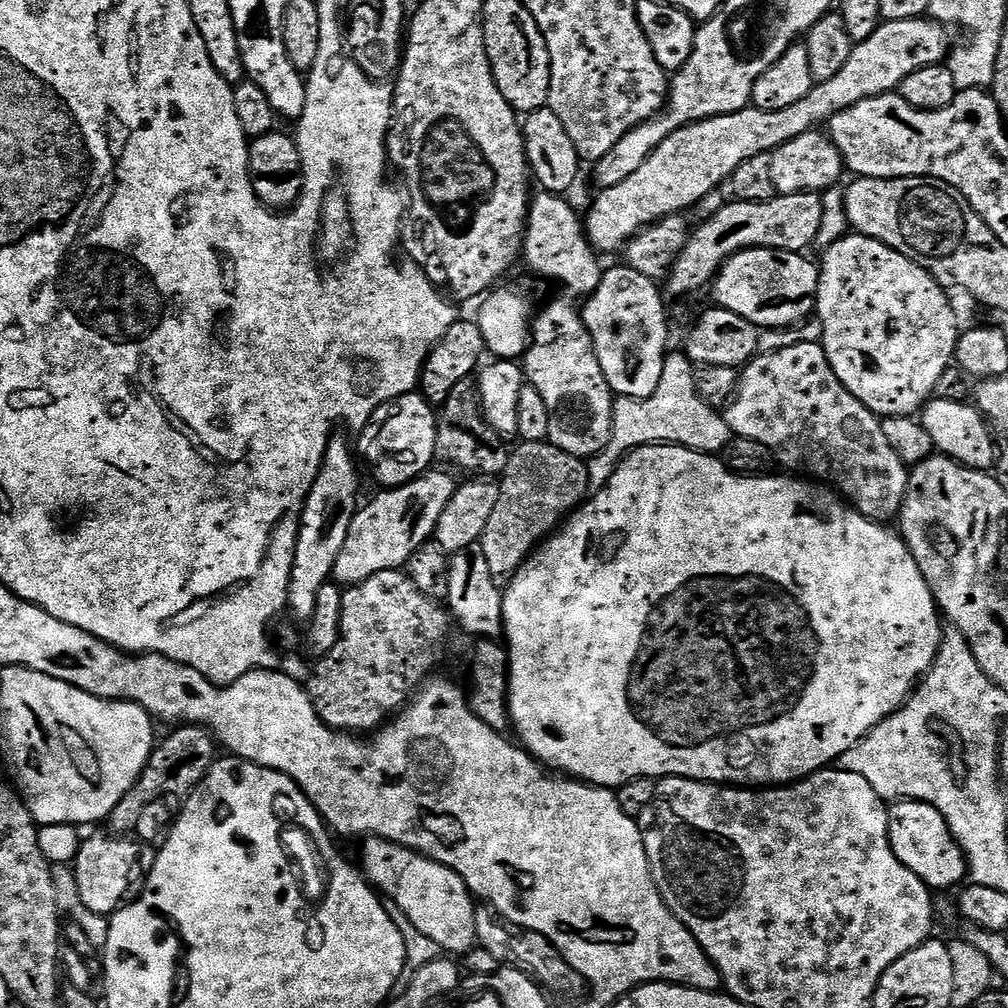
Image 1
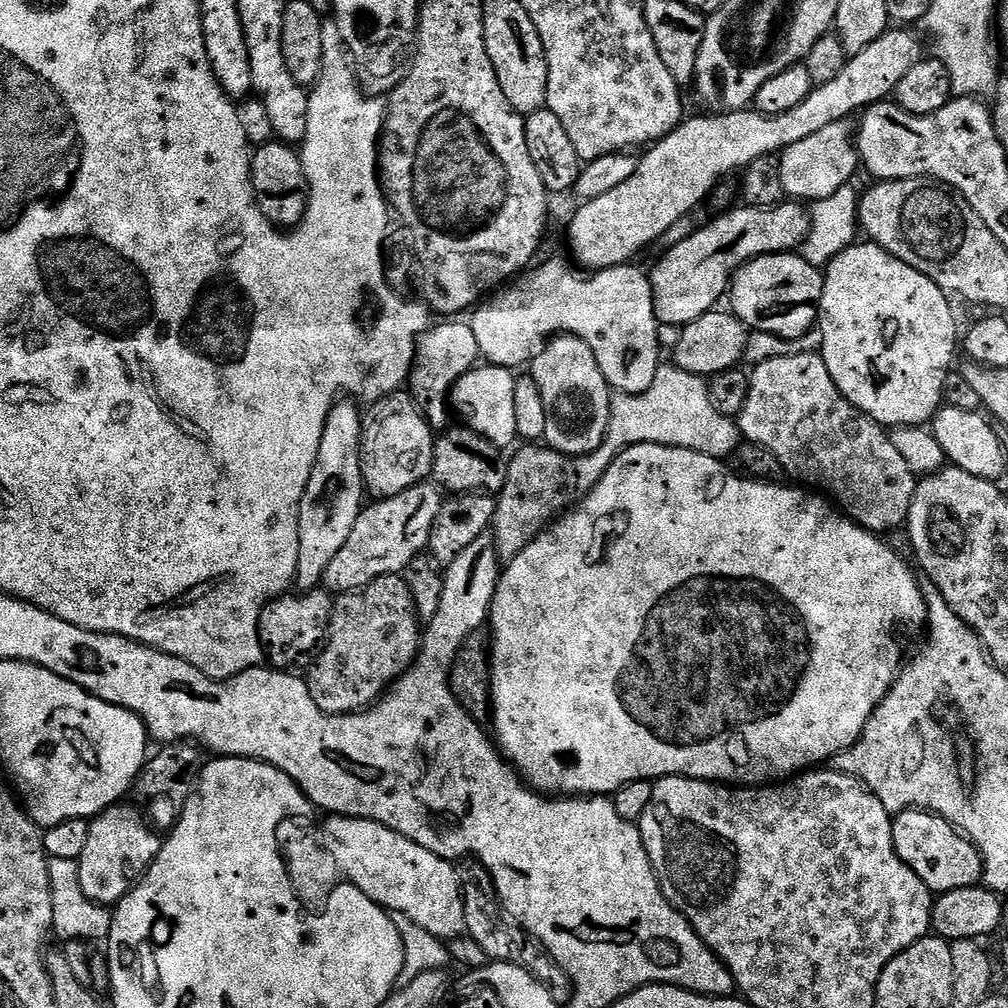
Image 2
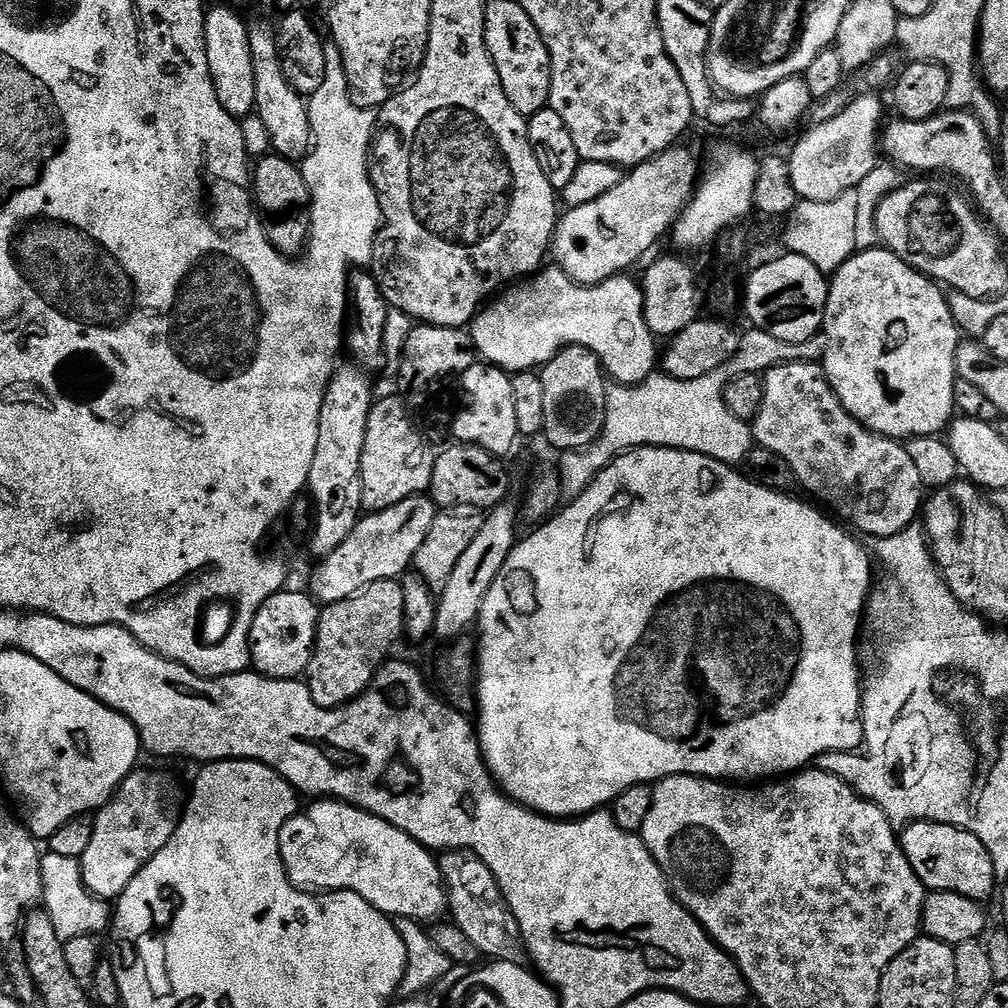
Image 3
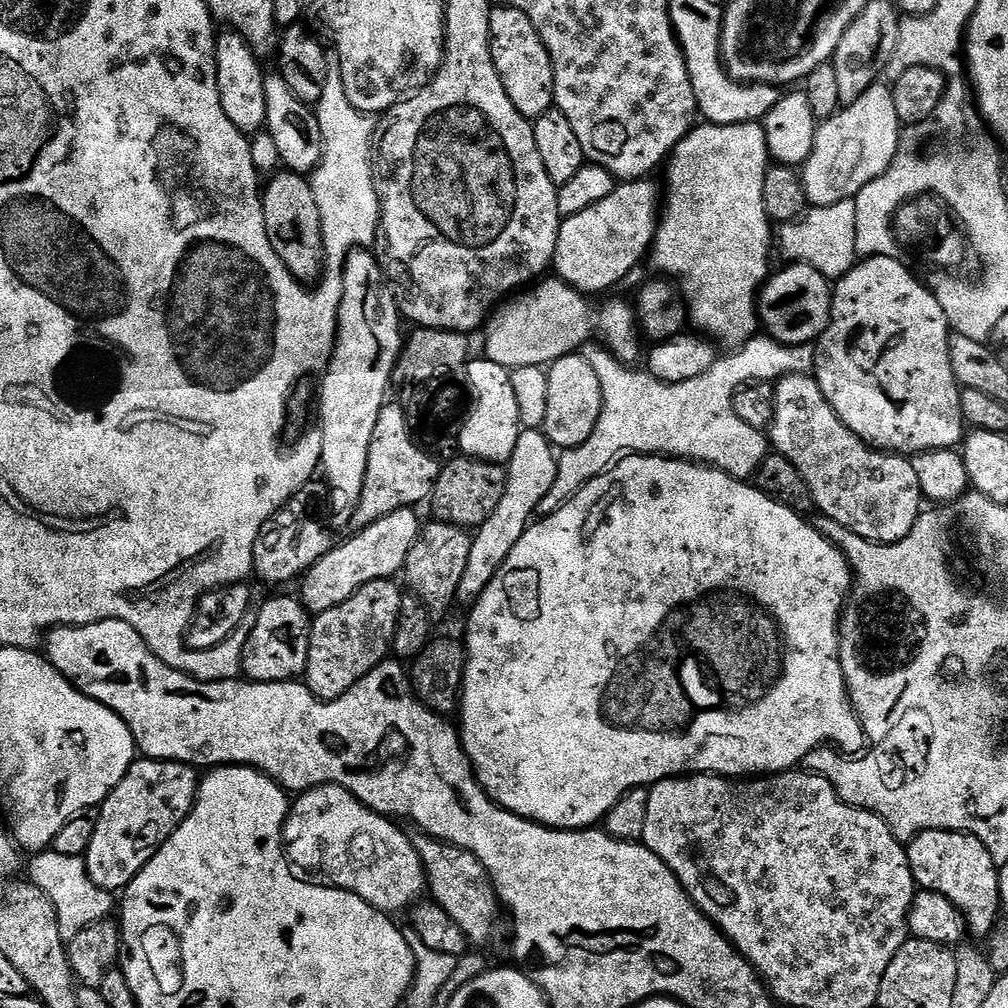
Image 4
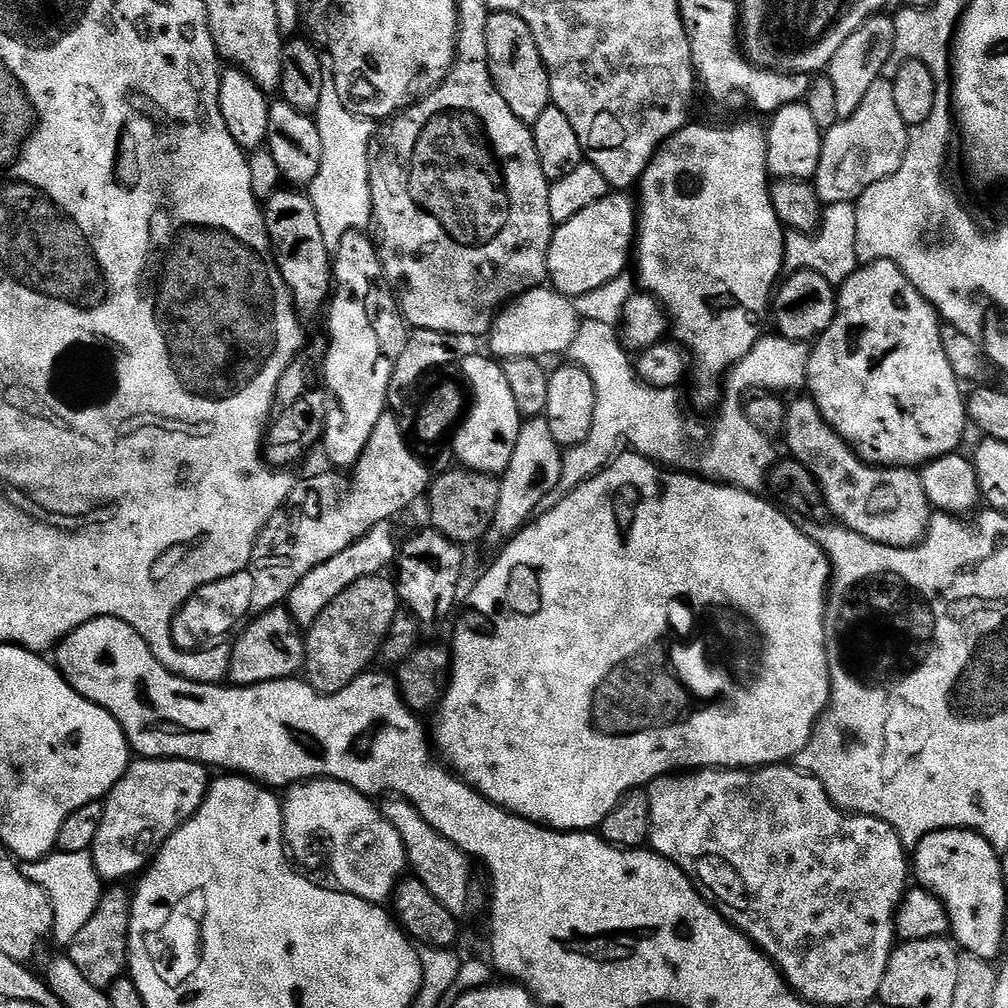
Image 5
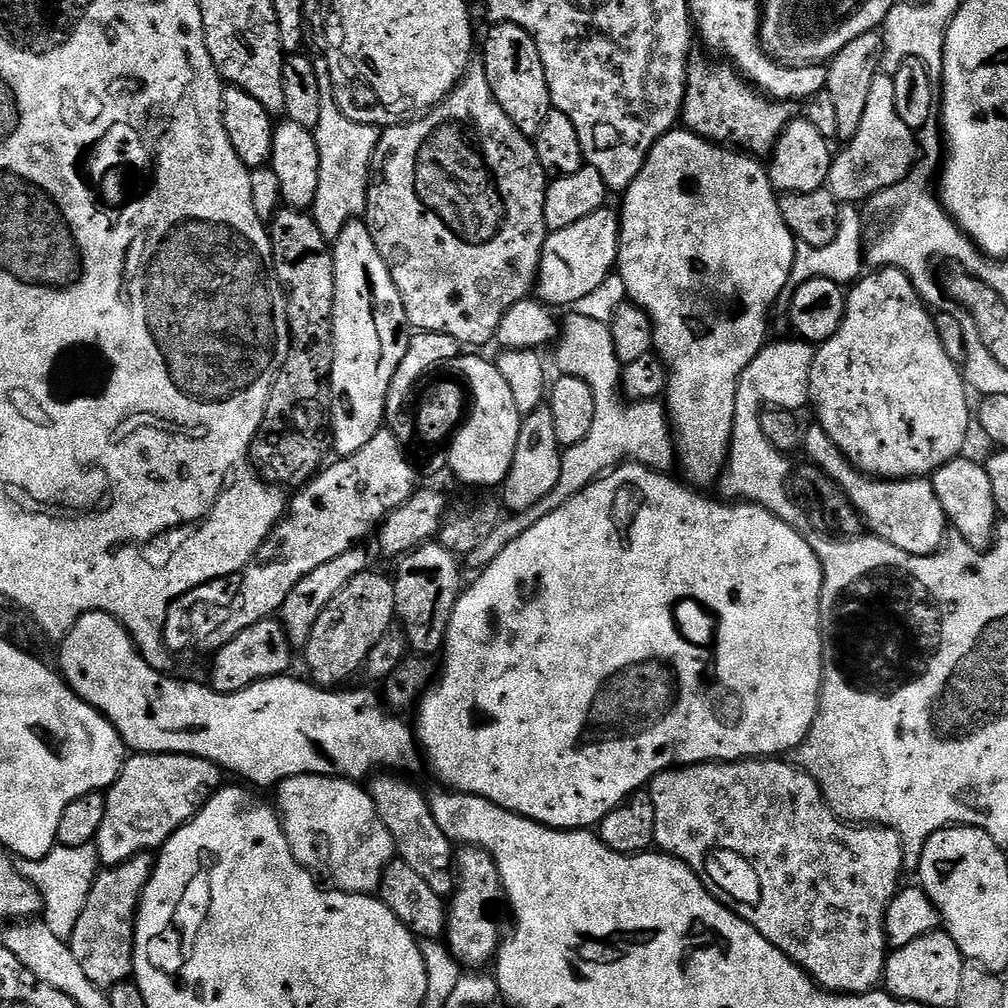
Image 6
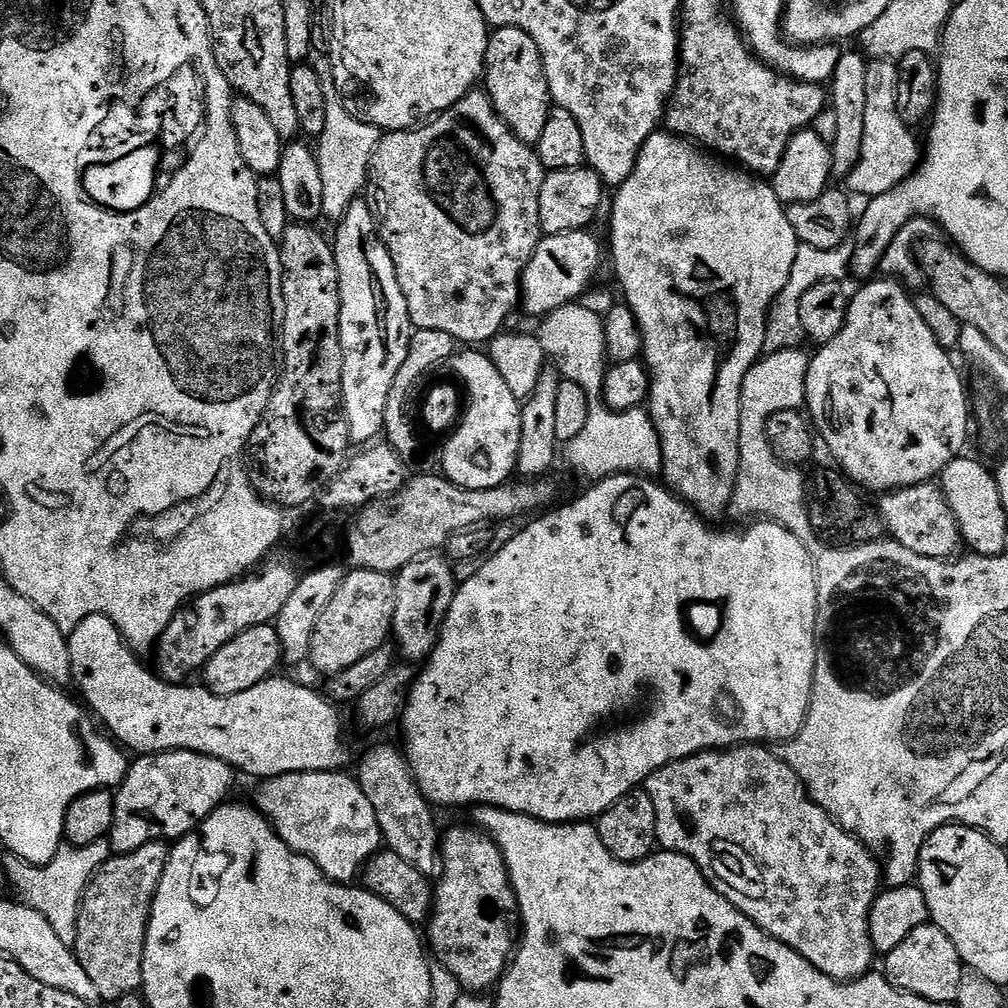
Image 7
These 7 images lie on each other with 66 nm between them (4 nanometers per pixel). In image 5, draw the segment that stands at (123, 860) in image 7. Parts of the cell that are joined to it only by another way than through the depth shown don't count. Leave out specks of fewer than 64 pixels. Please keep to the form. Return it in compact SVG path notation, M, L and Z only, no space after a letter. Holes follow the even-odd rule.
M108 886L104 889L104 896L98 902L98 910L90 922L74 938L74 942L67 945L66 954L78 966L78 970L95 988L108 990L116 979L125 975L128 966L128 935L130 934L130 914L132 913L132 892L124 886Z

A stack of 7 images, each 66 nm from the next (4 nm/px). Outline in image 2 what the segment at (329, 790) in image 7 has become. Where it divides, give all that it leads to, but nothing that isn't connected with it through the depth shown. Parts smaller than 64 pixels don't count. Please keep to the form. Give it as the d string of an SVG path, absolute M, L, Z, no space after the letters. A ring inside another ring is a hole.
M329 815L321 822L320 828L303 828L296 823L300 822L292 818L283 820L276 831L276 841L280 843L280 855L288 868L292 890L303 899L304 896L308 900L315 896L323 897L337 884L352 884L381 908L397 917L405 916L408 919L405 921L434 934L439 940L451 942L465 931L462 876L458 868L456 872L457 865L453 861L430 854L430 850L418 846L418 842L410 842L410 838L373 820Z

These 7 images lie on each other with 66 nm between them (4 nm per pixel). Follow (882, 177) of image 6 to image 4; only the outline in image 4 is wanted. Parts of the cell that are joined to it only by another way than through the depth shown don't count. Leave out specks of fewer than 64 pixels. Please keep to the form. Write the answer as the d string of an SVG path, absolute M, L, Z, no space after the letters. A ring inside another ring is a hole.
M884 82L872 84L858 102L843 105L835 116L823 121L817 127L808 160L802 165L802 183L809 205L830 206L856 197L862 186L881 176L902 151L900 131L894 94Z

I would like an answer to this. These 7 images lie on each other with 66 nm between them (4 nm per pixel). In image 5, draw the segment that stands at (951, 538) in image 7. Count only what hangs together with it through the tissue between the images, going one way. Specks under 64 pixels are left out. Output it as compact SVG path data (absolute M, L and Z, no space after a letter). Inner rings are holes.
M811 398L788 404L788 425L783 439L788 440L792 456L813 476L823 503L844 527L879 544L895 548L912 548L928 533L934 509L922 490L919 471L910 468L877 468L867 464L836 433Z

